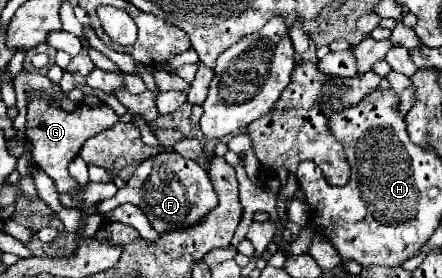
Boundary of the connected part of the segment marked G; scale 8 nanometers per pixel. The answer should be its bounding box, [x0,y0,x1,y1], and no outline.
[26,94,120,192]

